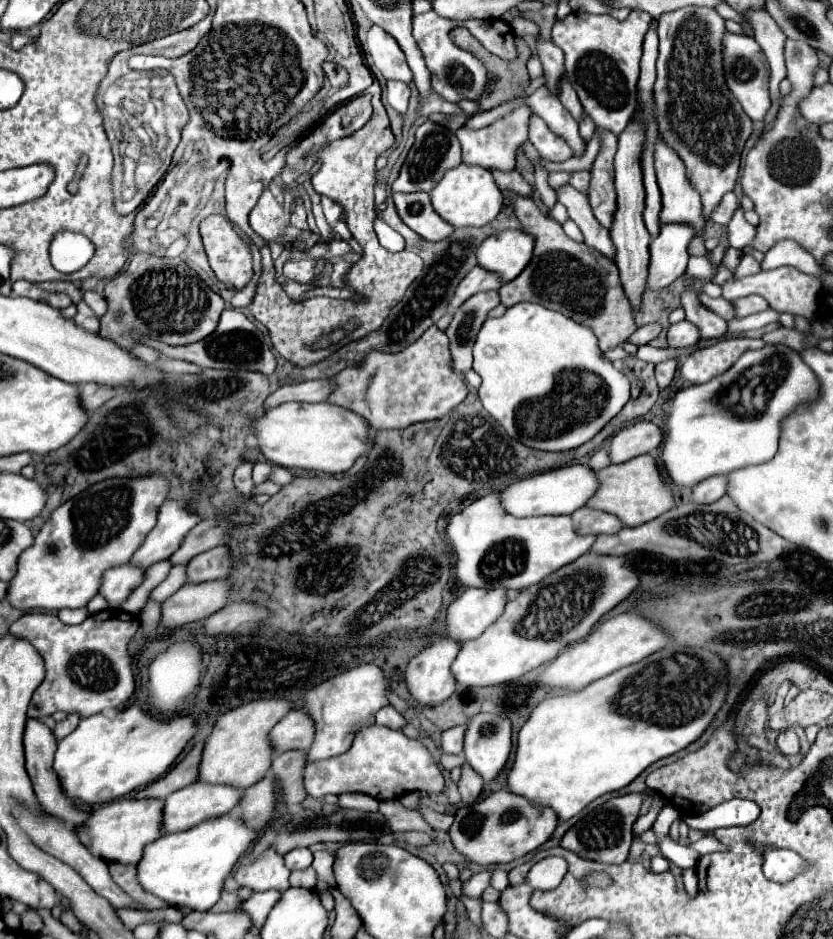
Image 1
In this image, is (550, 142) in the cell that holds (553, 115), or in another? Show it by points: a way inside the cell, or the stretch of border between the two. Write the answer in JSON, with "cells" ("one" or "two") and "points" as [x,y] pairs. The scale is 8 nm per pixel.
{"cells":"two","points":[[533,114],[539,115],[556,135],[563,137],[568,142],[568,145],[571,145],[575,156]]}

